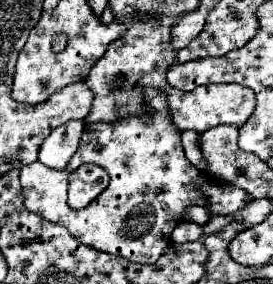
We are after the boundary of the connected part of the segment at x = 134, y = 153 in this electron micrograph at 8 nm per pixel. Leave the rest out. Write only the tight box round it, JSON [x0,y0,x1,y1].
[21,89,249,263]

